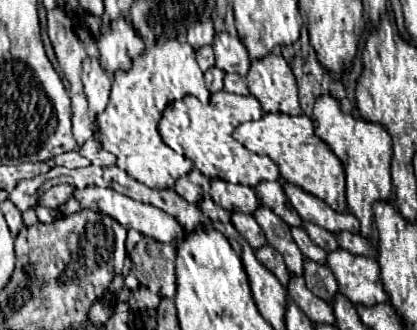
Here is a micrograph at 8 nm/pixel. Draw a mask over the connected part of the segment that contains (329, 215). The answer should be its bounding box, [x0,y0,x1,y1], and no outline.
[282,181,358,233]

